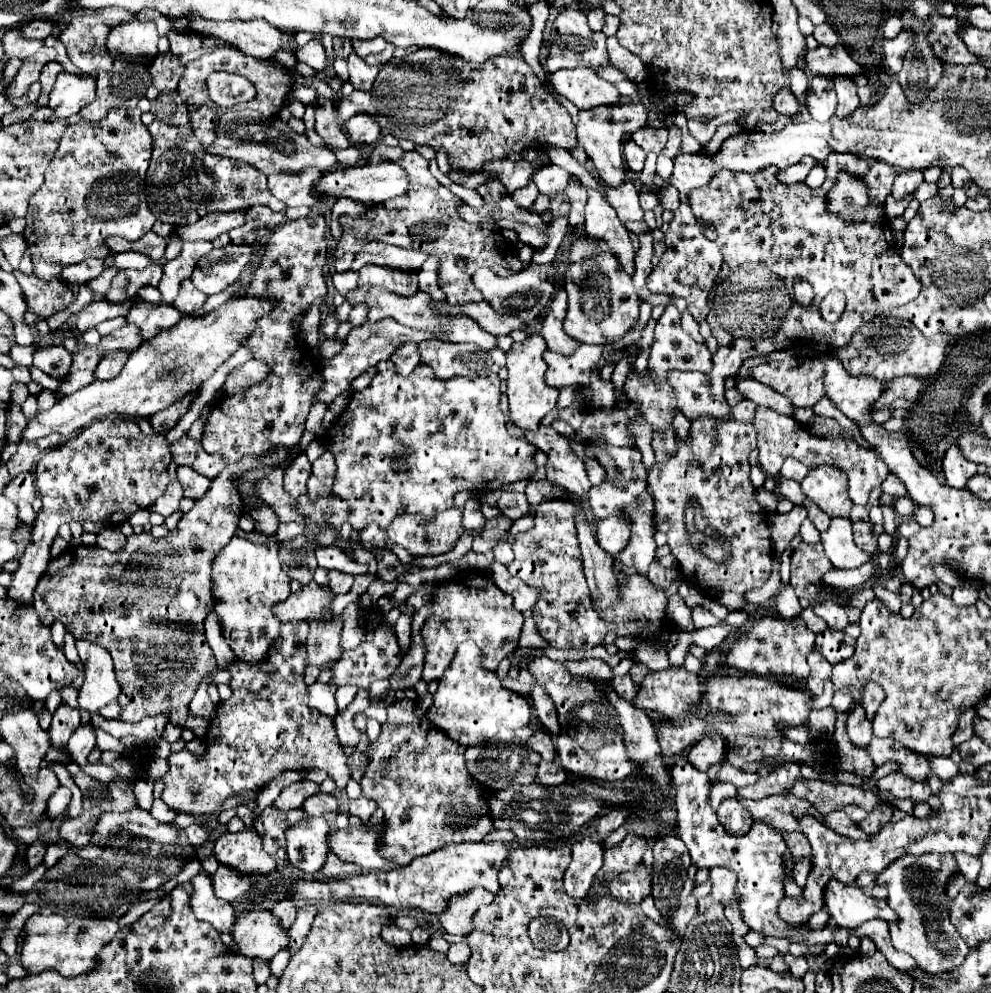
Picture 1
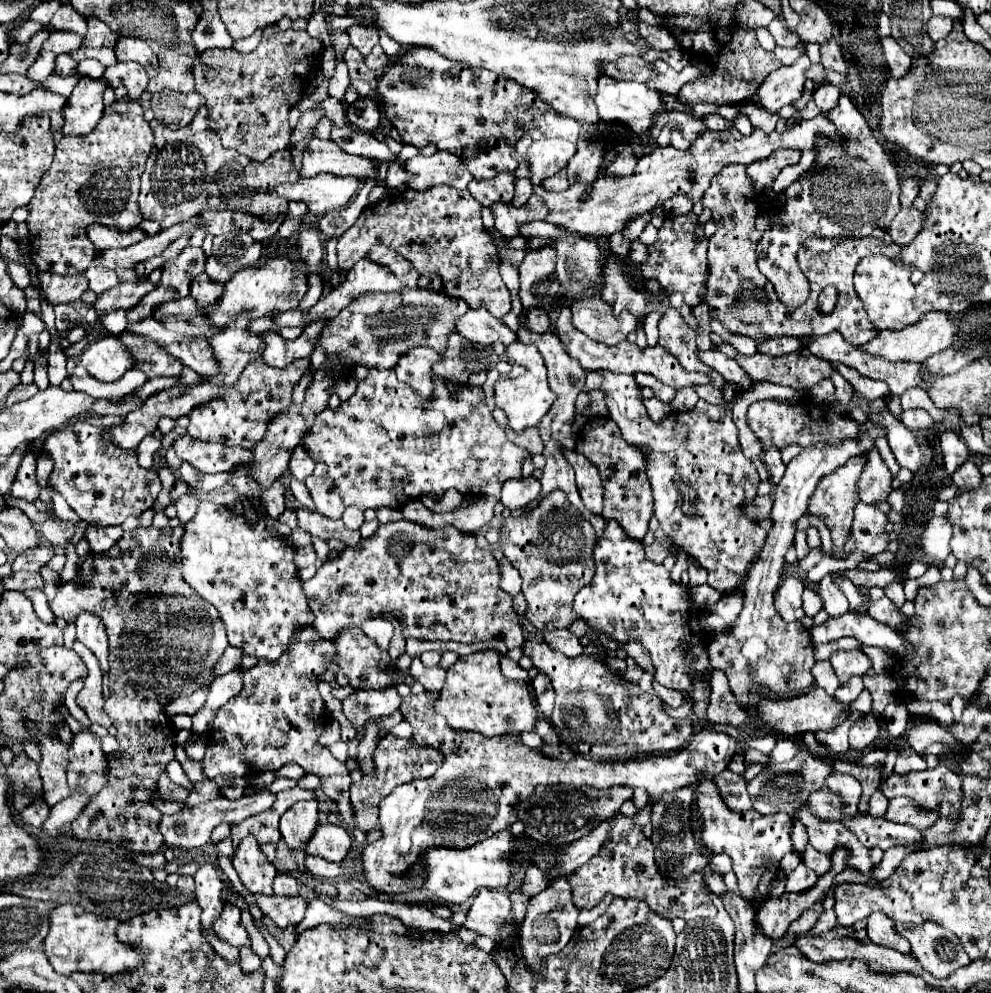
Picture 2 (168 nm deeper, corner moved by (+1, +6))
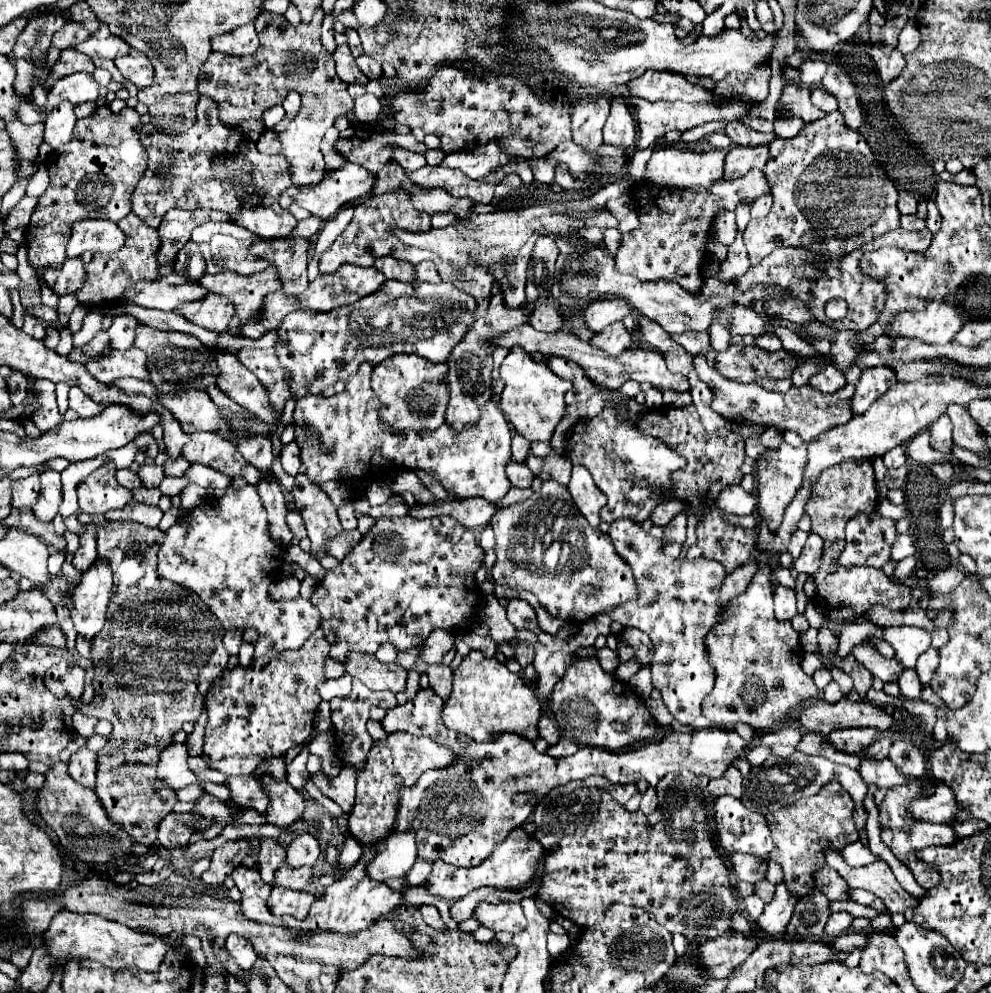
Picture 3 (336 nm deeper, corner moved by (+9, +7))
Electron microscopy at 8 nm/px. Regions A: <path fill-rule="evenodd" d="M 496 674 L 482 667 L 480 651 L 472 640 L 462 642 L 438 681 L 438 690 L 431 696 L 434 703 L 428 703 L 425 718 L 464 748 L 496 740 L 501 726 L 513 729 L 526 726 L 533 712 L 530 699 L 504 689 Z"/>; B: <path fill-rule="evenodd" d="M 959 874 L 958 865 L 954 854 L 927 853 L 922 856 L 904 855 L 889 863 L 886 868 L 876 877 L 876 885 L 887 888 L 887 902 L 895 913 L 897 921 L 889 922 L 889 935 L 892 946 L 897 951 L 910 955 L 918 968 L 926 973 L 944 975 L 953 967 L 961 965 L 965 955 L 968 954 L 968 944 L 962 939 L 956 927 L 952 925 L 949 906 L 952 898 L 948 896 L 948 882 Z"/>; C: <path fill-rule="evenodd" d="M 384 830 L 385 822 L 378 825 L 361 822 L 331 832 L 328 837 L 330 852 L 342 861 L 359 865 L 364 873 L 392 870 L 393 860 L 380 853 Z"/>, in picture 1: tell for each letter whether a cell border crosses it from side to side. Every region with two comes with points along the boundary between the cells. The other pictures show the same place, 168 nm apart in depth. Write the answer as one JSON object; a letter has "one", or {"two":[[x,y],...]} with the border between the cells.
{"A":"one","B":"one","C":"one"}

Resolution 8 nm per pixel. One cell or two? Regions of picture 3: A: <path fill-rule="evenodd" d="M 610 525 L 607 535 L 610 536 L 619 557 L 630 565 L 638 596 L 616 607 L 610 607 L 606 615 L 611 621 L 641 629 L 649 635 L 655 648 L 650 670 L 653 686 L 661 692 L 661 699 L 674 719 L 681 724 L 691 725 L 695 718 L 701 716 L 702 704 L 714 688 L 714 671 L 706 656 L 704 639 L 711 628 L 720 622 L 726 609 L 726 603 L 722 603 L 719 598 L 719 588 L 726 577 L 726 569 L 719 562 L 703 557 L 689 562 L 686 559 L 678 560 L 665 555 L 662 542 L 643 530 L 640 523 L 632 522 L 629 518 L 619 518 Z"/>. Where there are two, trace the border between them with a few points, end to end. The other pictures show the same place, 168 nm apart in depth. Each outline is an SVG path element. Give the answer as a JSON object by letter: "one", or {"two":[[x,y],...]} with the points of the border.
{"A":"one"}

